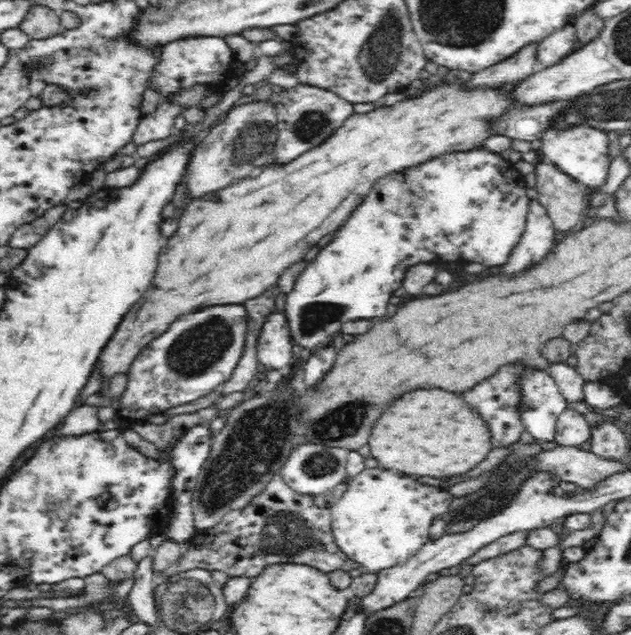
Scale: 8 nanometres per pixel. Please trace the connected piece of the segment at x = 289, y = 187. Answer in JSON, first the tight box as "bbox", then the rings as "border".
{"bbox":[93,82,523,382],"border":[[[511,82],[505,86],[441,84],[419,94],[417,98],[404,98],[392,106],[381,104],[363,114],[353,113],[344,122],[343,128],[339,128],[339,134],[327,142],[327,146],[319,146],[319,150],[302,154],[303,158],[299,156],[287,166],[265,170],[257,178],[245,178],[239,184],[227,186],[219,192],[203,194],[199,200],[191,197],[191,202],[185,206],[183,216],[179,218],[177,232],[167,240],[167,250],[161,252],[155,280],[103,348],[93,376],[101,376],[99,382],[127,376],[133,362],[136,362],[135,358],[153,340],[163,336],[179,316],[199,312],[201,308],[215,304],[243,304],[259,298],[265,290],[277,284],[279,276],[289,266],[303,260],[305,252],[309,252],[319,238],[335,232],[347,220],[347,214],[351,214],[363,200],[377,178],[417,166],[443,152],[475,150],[485,146],[489,138],[497,136],[497,124],[503,120],[503,116],[523,105],[517,97],[519,84],[521,82]]]}

